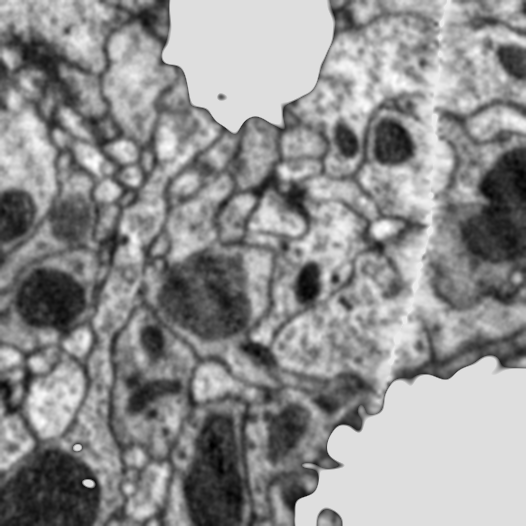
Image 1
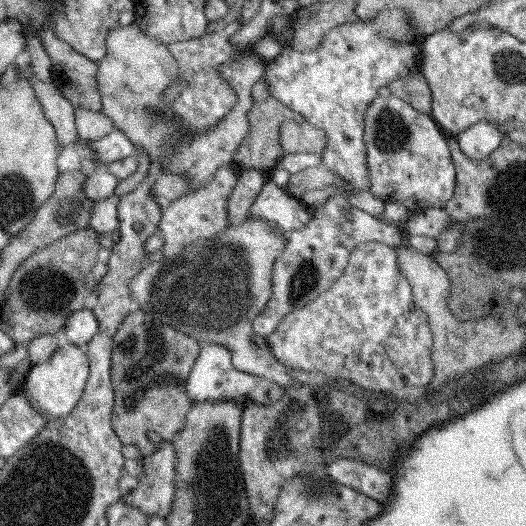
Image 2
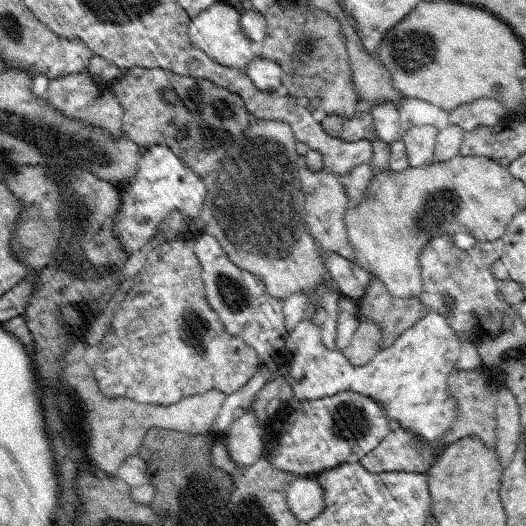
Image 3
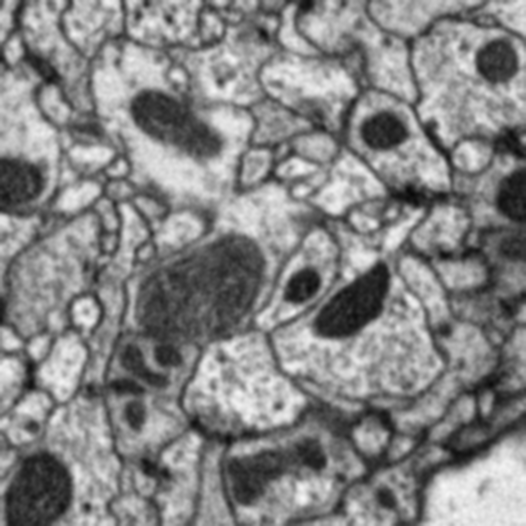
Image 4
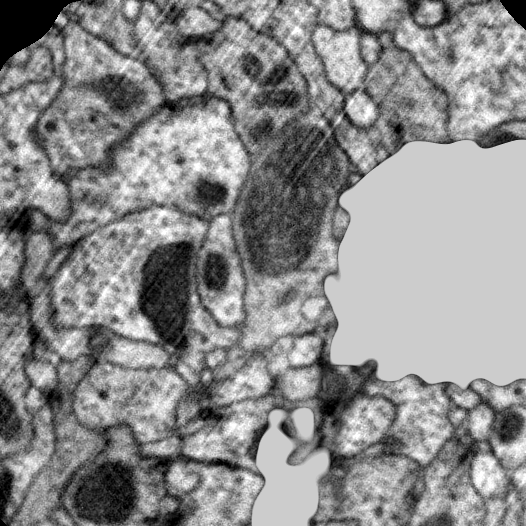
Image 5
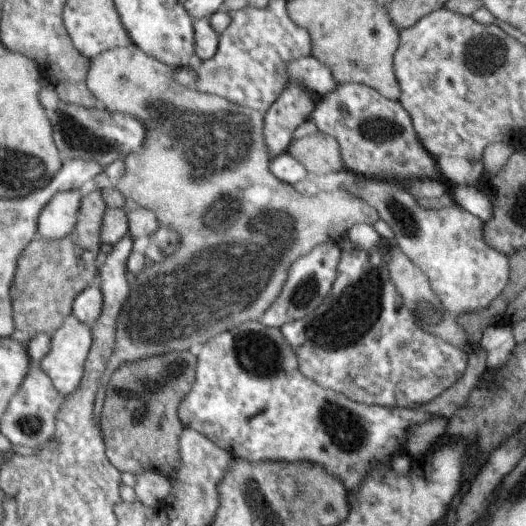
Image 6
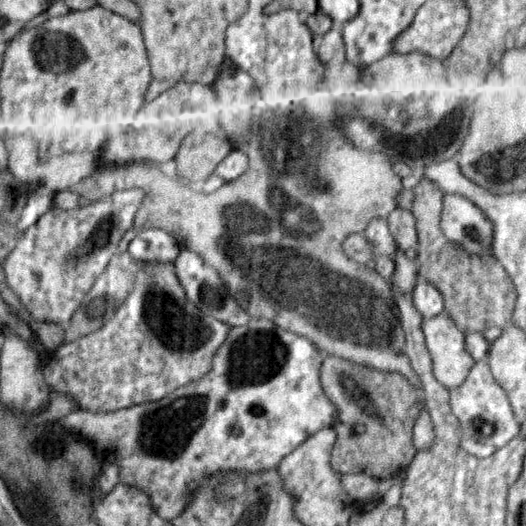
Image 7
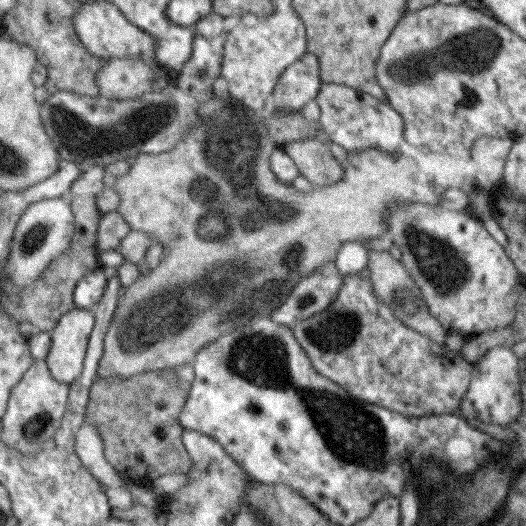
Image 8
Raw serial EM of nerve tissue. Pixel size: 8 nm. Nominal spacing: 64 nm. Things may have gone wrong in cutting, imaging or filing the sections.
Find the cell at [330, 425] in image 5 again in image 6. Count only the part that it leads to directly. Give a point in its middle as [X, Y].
[311, 73]

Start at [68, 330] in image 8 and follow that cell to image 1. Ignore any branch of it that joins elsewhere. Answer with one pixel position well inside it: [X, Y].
[52, 405]

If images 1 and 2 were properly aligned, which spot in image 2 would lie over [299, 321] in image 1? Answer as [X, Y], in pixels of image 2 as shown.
[300, 312]

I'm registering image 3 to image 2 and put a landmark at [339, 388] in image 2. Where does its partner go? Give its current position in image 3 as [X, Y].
[120, 296]

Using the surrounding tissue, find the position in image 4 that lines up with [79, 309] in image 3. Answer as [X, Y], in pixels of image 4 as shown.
[364, 423]

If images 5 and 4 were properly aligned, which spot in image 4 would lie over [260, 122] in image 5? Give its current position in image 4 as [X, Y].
[169, 368]

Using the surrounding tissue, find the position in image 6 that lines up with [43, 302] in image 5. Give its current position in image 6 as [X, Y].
[450, 385]

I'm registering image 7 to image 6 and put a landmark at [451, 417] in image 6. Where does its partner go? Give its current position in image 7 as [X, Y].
[65, 417]

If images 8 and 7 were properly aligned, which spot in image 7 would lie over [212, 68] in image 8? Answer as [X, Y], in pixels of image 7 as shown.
[322, 69]

